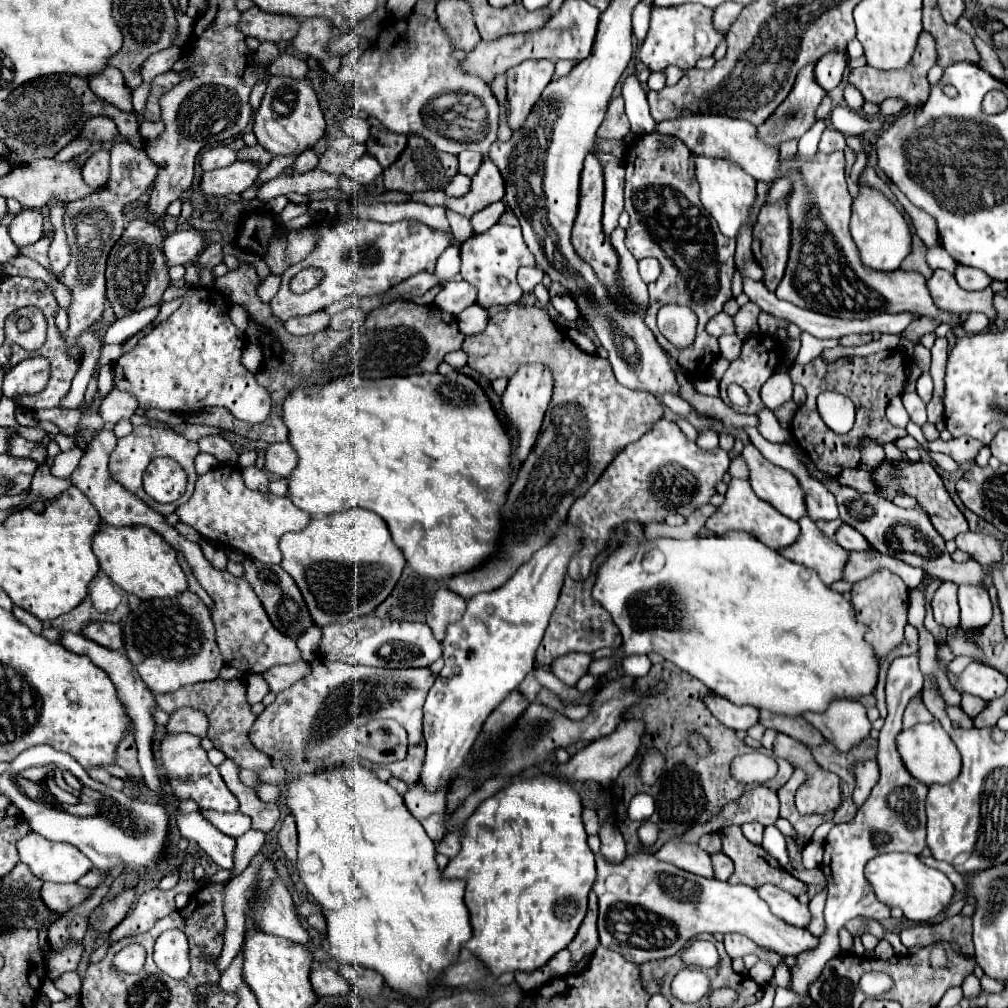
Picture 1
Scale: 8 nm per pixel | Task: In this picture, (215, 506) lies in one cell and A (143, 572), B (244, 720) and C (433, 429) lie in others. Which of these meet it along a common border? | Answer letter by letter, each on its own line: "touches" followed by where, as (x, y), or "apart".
A: apart
B: apart
C: touches (298, 507)

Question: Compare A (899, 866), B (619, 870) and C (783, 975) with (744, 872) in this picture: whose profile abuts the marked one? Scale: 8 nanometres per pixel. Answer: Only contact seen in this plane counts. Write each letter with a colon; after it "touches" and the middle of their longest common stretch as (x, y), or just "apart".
A: apart
B: touches (741, 883)
C: apart

